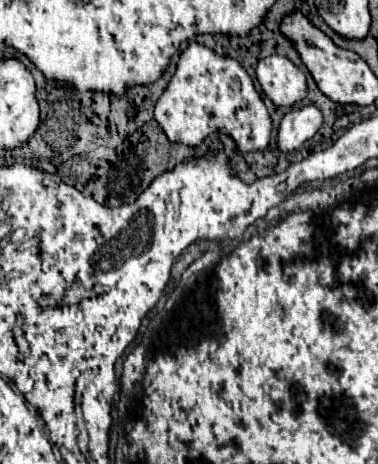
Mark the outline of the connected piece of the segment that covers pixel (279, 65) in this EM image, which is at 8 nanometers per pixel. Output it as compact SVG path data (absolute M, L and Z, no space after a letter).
M282 55L266 57L258 63L256 79L264 95L276 107L292 107L306 97L306 77L304 73Z

